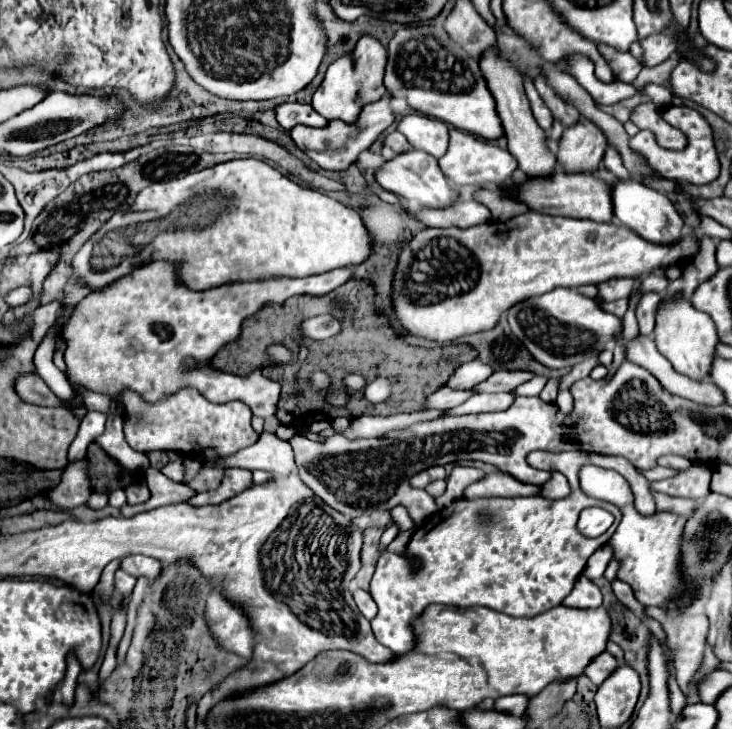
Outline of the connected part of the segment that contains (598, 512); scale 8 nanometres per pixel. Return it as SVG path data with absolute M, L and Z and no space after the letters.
M600 507L584 509L579 516L577 529L587 537L599 537L613 524L614 517Z

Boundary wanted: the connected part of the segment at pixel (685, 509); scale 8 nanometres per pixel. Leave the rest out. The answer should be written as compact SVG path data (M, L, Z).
M651 489L651 495L655 499L655 509L659 511L667 511L667 513L677 513L677 515L687 515L691 513L691 509L695 509L697 501L695 499L681 499L681 497L669 497L663 493L657 493Z

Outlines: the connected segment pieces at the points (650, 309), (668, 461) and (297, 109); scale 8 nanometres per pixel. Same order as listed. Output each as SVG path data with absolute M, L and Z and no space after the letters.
M643 293L643 297L637 299L637 307L635 307L635 315L639 321L639 329L641 335L651 335L653 327L655 327L655 311L657 305L661 303L661 295L659 293Z
M665 455L661 456L657 463L659 466L668 467L672 469L686 469L692 465L692 462L684 457L679 457L675 455Z
M283 103L275 109L277 121L283 129L293 129L295 125L307 127L325 127L327 119L323 119L311 105L307 103Z

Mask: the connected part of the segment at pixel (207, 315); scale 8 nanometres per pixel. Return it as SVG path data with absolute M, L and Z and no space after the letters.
M149 263L141 269L135 269L131 277L123 277L123 281L115 281L115 285L109 285L103 289L103 293L89 293L73 311L71 321L63 329L65 339L65 361L67 361L66 376L72 385L85 385L93 391L101 391L110 397L117 397L123 389L135 389L141 397L147 401L159 401L161 397L175 393L183 385L191 385L195 389L205 391L205 395L221 395L221 399L243 399L253 415L259 415L266 419L274 416L277 411L281 385L263 377L261 371L251 371L249 375L233 375L223 373L215 367L201 367L197 371L185 371L181 367L183 357L195 357L195 359L211 359L221 347L227 343L239 339L241 325L247 317L255 315L263 305L267 303L285 303L289 297L295 295L325 295L345 281L351 279L351 271L347 269L333 269L327 273L301 277L301 279L271 279L261 283L239 283L239 285L227 285L219 289L209 289L207 293L195 293L185 289L175 281L175 275L171 273L171 265L163 263Z

